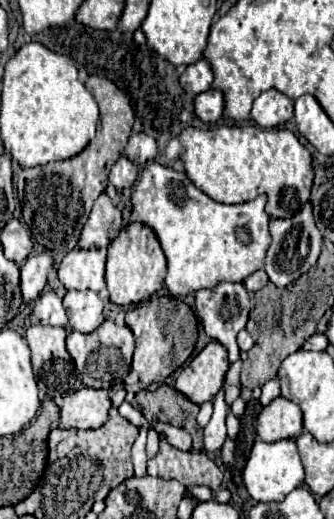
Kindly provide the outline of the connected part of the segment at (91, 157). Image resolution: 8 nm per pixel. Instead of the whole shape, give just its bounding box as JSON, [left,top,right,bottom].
[18,76,135,260]

